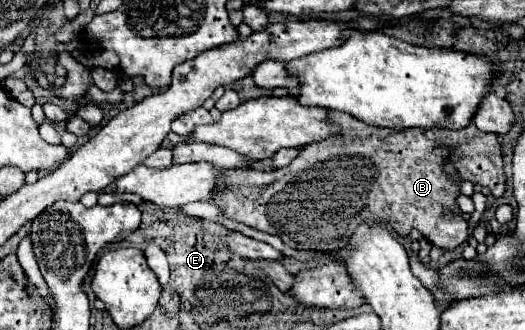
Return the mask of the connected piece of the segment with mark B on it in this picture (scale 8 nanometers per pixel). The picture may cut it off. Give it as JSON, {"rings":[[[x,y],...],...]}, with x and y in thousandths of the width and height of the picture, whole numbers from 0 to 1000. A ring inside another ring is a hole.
{"rings":[[[623,336],[623,367],[630,379],[650,385],[646,403],[581,439],[573,464],[562,476],[562,488],[539,512],[524,518],[486,518],[486,512],[440,512],[425,518],[413,536],[410,579],[402,603],[413,615],[421,658],[459,670],[467,682],[478,682],[493,700],[528,712],[547,748],[558,755],[585,755],[585,761],[642,761],[657,748],[665,712],[676,700],[676,688],[691,670],[726,670],[741,676],[760,712],[775,712],[783,688],[798,694],[813,730],[840,755],[867,755],[890,724],[890,670],[874,658],[874,627],[867,621],[867,597],[874,591],[874,567],[848,530],[844,488],[859,482],[867,494],[867,512],[874,518],[878,542],[916,555],[916,567],[928,567],[935,591],[954,597],[962,579],[962,524],[958,524],[958,488],[954,488],[954,445],[943,409],[912,397],[901,373],[886,391],[733,391],[733,385],[710,385],[699,379],[661,342],[650,336]],[[844,445],[870,445],[870,464],[859,464]],[[848,633],[863,633],[863,658],[844,658]]]}

